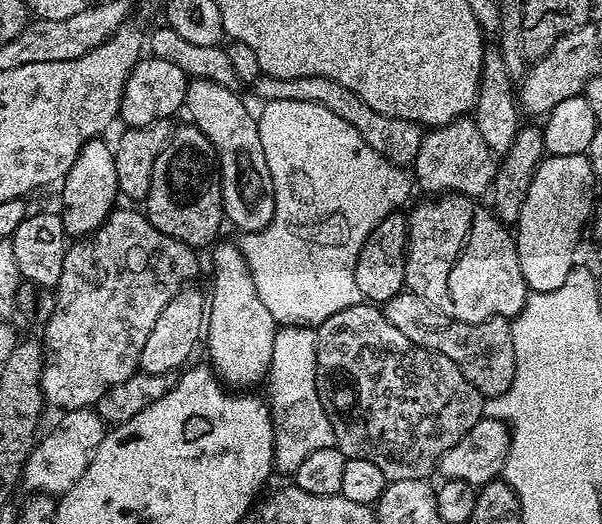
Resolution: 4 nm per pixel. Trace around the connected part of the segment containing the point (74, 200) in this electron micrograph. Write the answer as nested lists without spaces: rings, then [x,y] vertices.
[[[99,137],[88,141],[76,157],[72,169],[68,169],[66,178],[61,180],[62,207],[60,214],[66,234],[70,237],[89,237],[98,230],[98,226],[115,210],[117,199],[120,199],[116,181],[116,161],[114,147]]]

